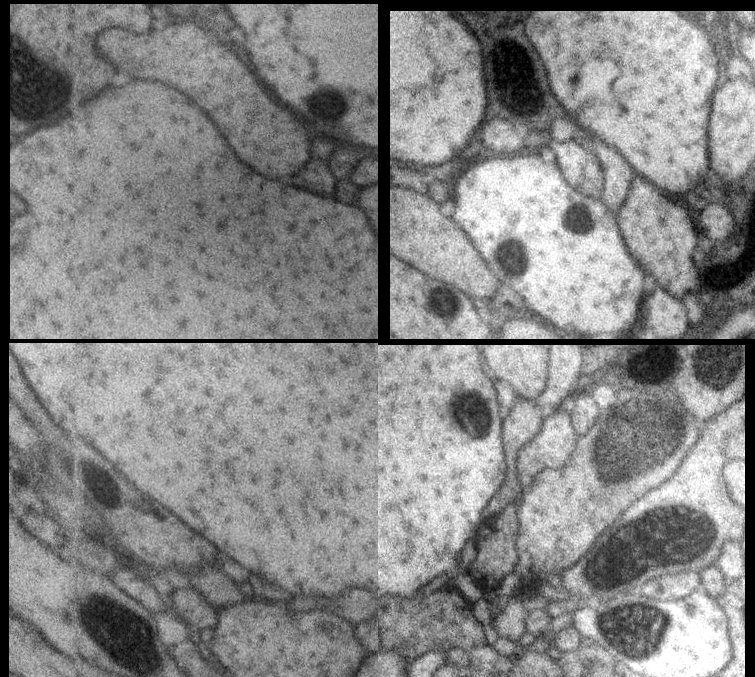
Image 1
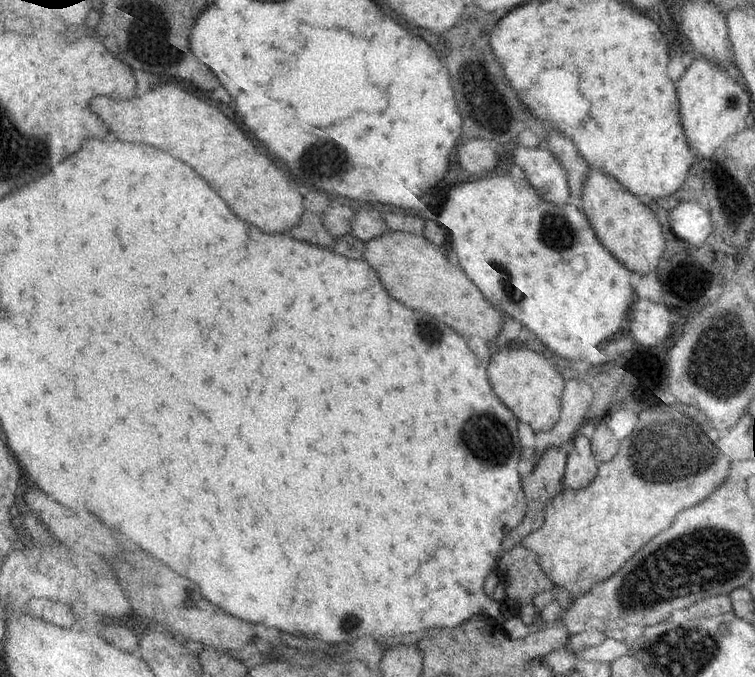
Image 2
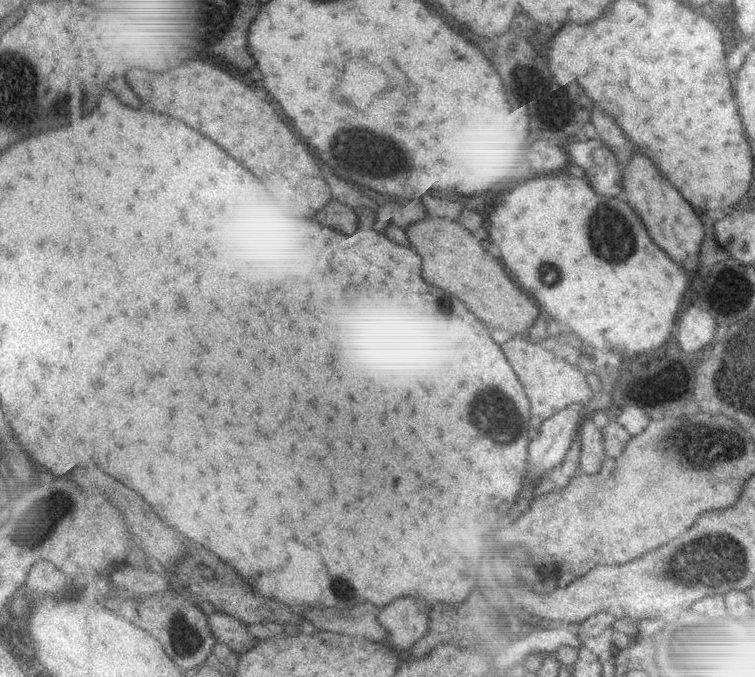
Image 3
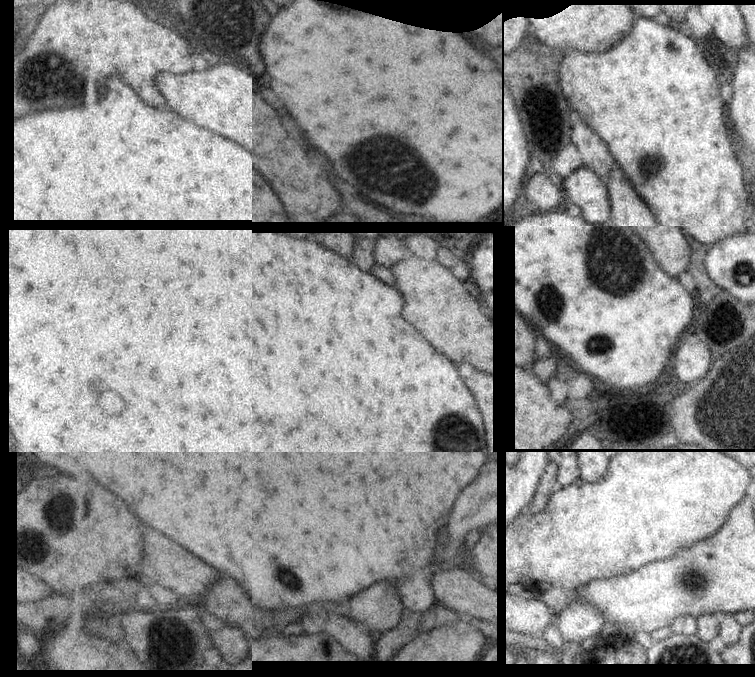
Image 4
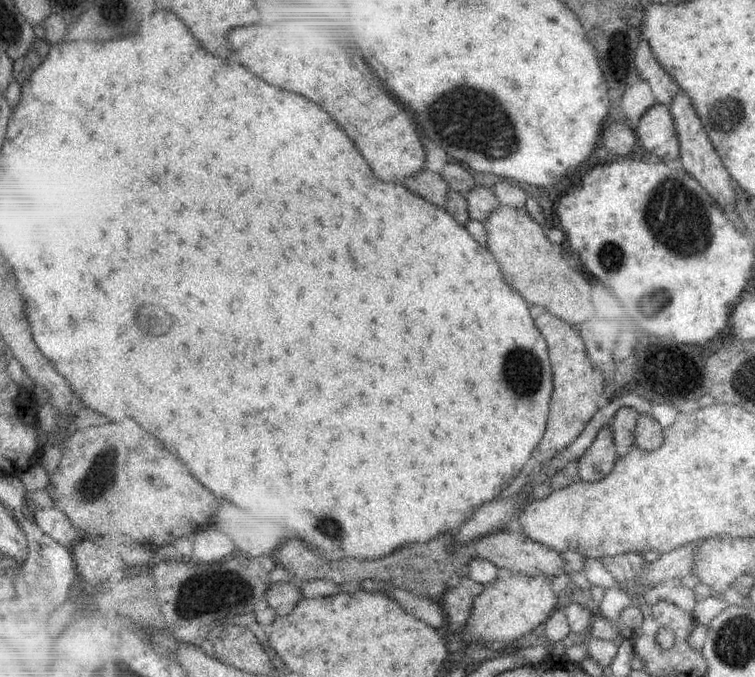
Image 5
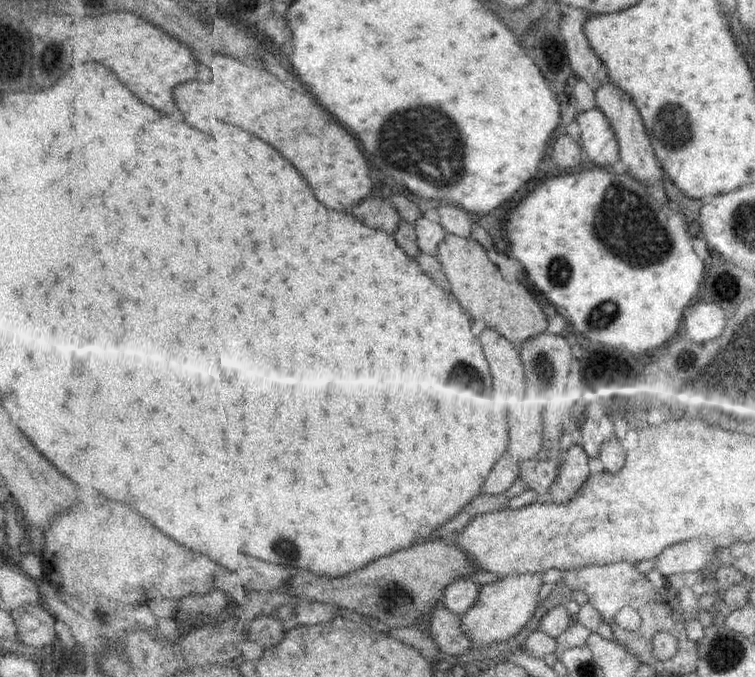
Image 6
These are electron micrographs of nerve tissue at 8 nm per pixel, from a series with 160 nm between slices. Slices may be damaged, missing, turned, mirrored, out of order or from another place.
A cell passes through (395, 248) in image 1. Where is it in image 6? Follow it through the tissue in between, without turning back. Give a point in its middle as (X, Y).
(508, 307)

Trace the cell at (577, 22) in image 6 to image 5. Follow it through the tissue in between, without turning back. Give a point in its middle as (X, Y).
(666, 88)

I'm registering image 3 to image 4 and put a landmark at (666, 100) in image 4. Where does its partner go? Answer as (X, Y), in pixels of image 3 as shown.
(679, 61)

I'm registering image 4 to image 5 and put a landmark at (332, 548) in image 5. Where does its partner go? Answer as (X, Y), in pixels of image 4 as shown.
(269, 587)

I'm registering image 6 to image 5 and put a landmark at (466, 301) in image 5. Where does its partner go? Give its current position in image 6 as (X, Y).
(410, 323)

